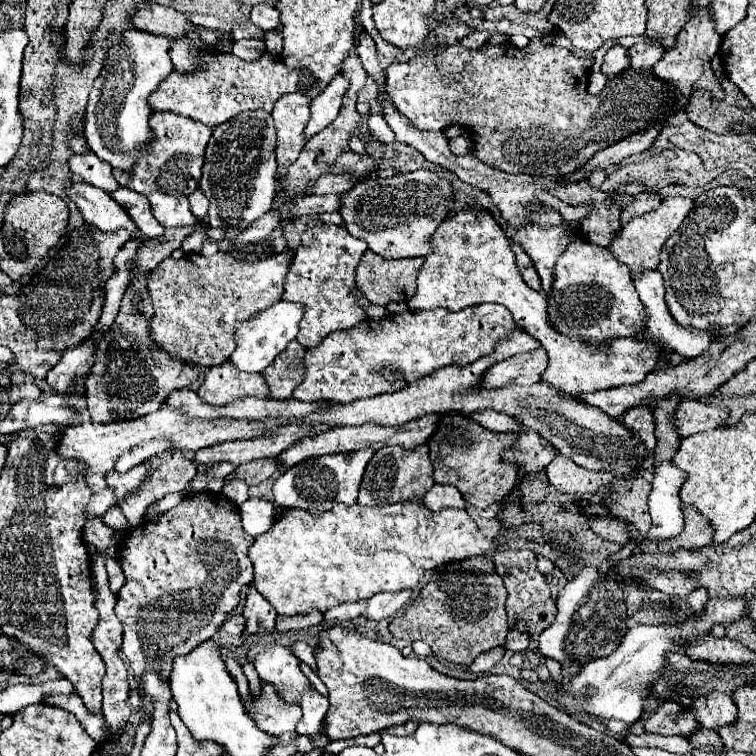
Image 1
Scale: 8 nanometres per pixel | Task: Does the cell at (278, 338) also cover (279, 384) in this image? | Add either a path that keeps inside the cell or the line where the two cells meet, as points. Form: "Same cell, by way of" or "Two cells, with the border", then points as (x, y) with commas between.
Two cells, with the border (262, 373), (272, 364), (276, 356), (292, 340), (296, 339)

